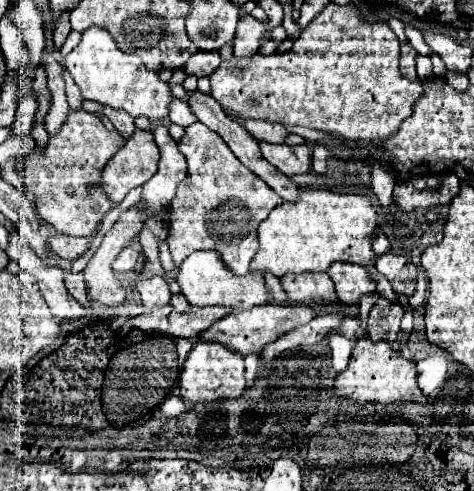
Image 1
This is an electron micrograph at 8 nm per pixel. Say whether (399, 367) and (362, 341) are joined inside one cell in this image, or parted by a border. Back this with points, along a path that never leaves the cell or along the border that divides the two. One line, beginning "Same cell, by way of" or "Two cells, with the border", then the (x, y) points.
Same cell, by way of (393, 365)

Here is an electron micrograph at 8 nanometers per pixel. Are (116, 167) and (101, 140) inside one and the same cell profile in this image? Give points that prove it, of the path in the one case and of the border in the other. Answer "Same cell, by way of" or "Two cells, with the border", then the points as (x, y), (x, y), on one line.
Two cells, with the border (114, 205), (114, 202), (110, 201), (107, 194), (105, 194), (104, 186), (102, 185), (104, 169), (107, 162), (125, 146), (126, 139)

